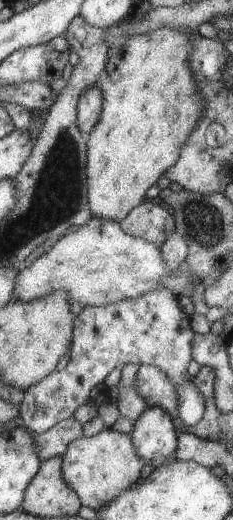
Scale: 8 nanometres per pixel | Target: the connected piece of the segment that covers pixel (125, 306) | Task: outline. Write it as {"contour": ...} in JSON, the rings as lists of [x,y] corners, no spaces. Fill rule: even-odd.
{"contour":[[[166,288],[153,290],[134,300],[122,300],[106,306],[85,306],[73,320],[73,340],[68,351],[68,361],[62,370],[53,370],[38,383],[23,392],[18,405],[20,426],[30,433],[44,434],[54,424],[72,417],[78,406],[89,402],[88,392],[102,383],[104,376],[114,368],[121,369],[130,362],[160,368],[174,384],[179,401],[179,416],[186,425],[202,418],[206,398],[198,392],[191,376],[186,374],[190,358],[190,320]]]}

